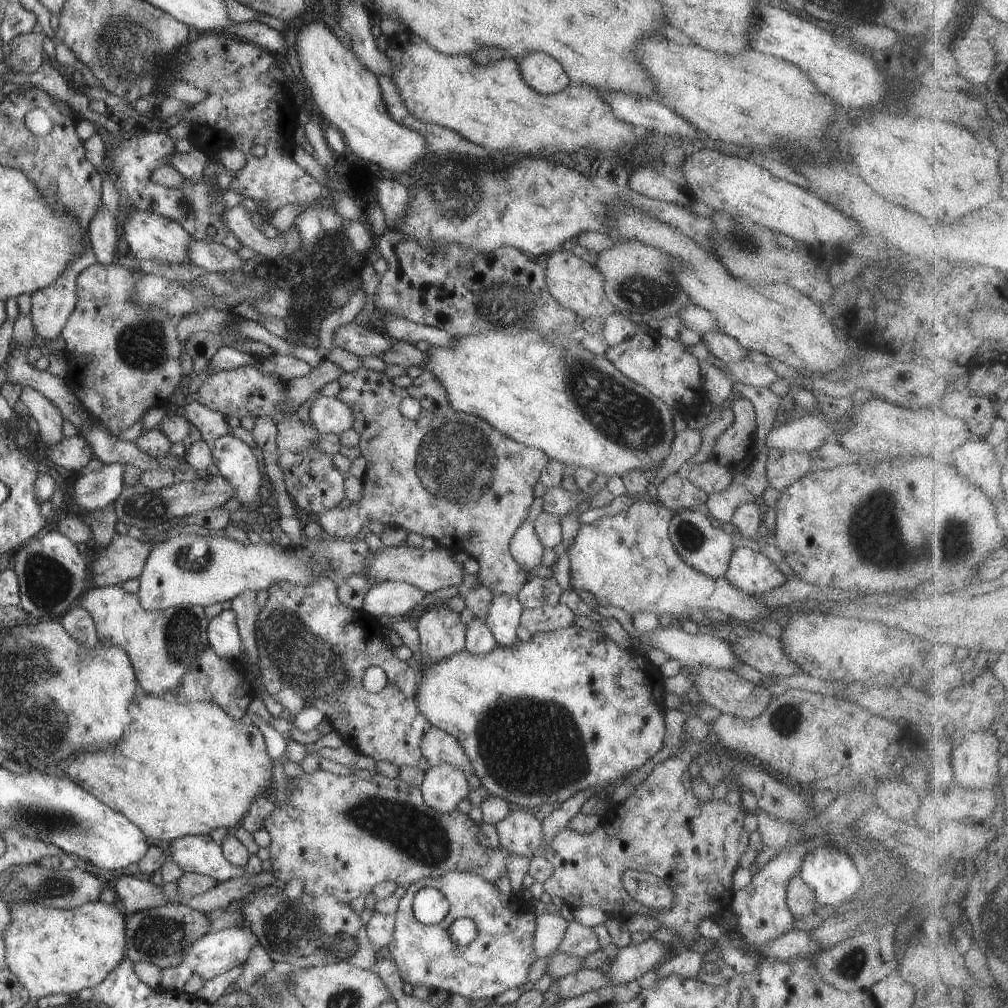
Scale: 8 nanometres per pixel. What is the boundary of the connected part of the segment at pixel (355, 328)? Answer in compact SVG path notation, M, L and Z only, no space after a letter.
M352 320L335 330L333 342L335 347L347 350L361 359L367 356L378 357L379 354L387 352L394 343L383 333L368 330L366 326L359 326Z

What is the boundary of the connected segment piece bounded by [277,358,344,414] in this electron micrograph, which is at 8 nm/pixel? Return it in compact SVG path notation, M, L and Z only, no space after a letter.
M323 358L319 366L315 366L305 376L290 379L285 383L285 400L277 408L289 414L296 412L311 394L318 392L325 384L337 380L343 373L344 371L335 362Z

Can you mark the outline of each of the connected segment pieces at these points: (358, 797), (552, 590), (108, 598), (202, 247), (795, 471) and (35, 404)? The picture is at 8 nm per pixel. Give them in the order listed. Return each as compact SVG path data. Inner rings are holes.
M318 769L311 774L301 774L301 776L293 776L293 778L287 777L287 790L291 792L289 798L285 802L281 802L277 808L274 808L273 812L263 820L262 828L267 832L271 838L269 844L269 859L271 861L272 874L275 876L275 880L282 881L285 885L292 880L301 880L302 893L305 893L311 898L317 898L325 894L335 898L337 902L341 904L348 904L358 898L358 896L365 897L371 893L373 886L380 884L381 882L389 881L391 884L399 887L406 887L413 884L415 880L421 880L423 878L439 878L449 874L449 872L469 872L469 874L479 875L485 882L494 884L494 882L501 876L507 876L507 859L509 854L502 848L486 848L479 844L477 840L477 828L478 824L473 822L467 814L458 812L456 809L449 814L437 814L435 810L431 810L429 806L425 806L425 802L422 800L419 787L407 786L404 782L400 781L399 777L389 780L381 774L375 774L371 776L369 780L361 780L353 773L345 776L335 776L329 772L324 772Z
M530 575L517 592L516 598L522 609L535 609L557 604L561 594L562 590L554 578Z
M119 585L89 586L81 596L79 607L90 613L99 644L117 646L127 654L136 683L146 695L164 696L173 692L195 658L207 648L208 620L201 606L178 605L164 610L141 608L136 594L121 590Z
M193 240L189 242L189 260L206 272L222 273L241 269L243 260L236 251L215 242Z
M775 448L766 451L765 476L769 487L779 492L811 471L811 456L807 452Z
M23 386L18 400L25 404L31 417L35 419L45 451L63 438L61 425L64 418L45 396L41 396L39 391L29 386Z

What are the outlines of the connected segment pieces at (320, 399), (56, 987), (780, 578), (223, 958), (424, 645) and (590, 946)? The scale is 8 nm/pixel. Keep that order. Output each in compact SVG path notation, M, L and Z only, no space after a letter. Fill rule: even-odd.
M319 395L311 404L309 421L319 433L339 435L351 429L353 410L336 397Z
M99 900L87 902L71 909L33 907L30 904L11 904L8 908L11 918L4 933L9 971L20 980L21 986L29 992L30 1001L35 1005L39 998L54 994L76 995L85 988L96 987L126 953L127 921L113 904Z
M735 547L729 556L723 577L744 594L762 595L787 582L776 564L759 551Z
M247 924L243 927L228 927L219 931L203 934L193 942L181 962L177 966L161 969L160 988L164 990L182 991L183 985L191 974L197 974L203 981L210 980L235 966L242 965L247 960L248 954L253 945L257 943L257 936L251 932Z
M444 602L435 604L434 608L419 616L416 630L425 665L433 666L464 648L464 626L460 614L449 610Z
M572 921L568 922L568 926L565 928L563 938L561 938L561 942L559 942L556 951L584 959L598 949L597 936L592 928Z

